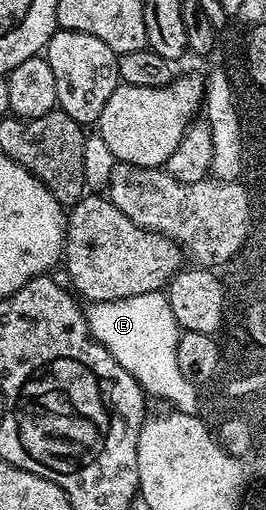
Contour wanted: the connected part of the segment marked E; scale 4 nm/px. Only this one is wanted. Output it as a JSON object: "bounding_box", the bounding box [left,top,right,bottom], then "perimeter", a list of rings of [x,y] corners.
{"bounding_box":[85,291,199,413],"perimeter":[[[165,291],[136,294],[136,298],[127,300],[95,300],[85,313],[91,336],[105,346],[108,354],[112,354],[128,374],[134,376],[143,392],[151,397],[171,400],[179,412],[197,413],[199,385],[188,382],[176,363],[180,329]]]}

